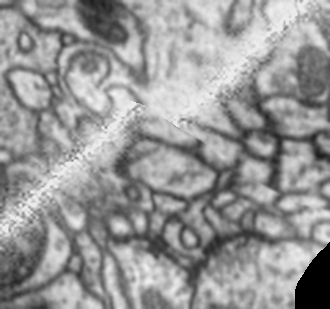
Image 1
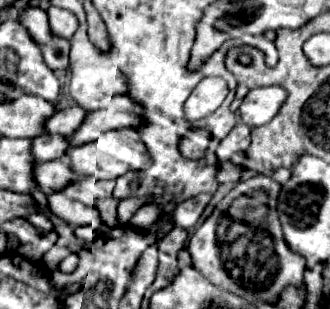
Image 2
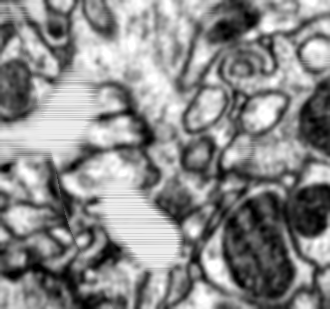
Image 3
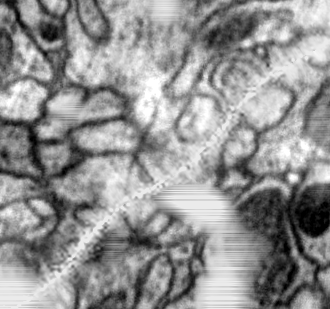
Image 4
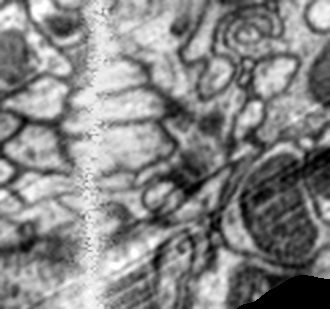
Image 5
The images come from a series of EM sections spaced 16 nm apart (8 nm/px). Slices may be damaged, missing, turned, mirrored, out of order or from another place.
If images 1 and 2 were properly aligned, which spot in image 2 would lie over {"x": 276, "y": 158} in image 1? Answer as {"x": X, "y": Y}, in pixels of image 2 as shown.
{"x": 31, "y": 159}

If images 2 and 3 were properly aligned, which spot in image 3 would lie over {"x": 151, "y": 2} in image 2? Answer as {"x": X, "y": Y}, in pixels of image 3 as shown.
{"x": 144, "y": 17}

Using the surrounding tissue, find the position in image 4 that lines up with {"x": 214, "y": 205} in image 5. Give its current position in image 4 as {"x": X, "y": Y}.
{"x": 198, "y": 232}

